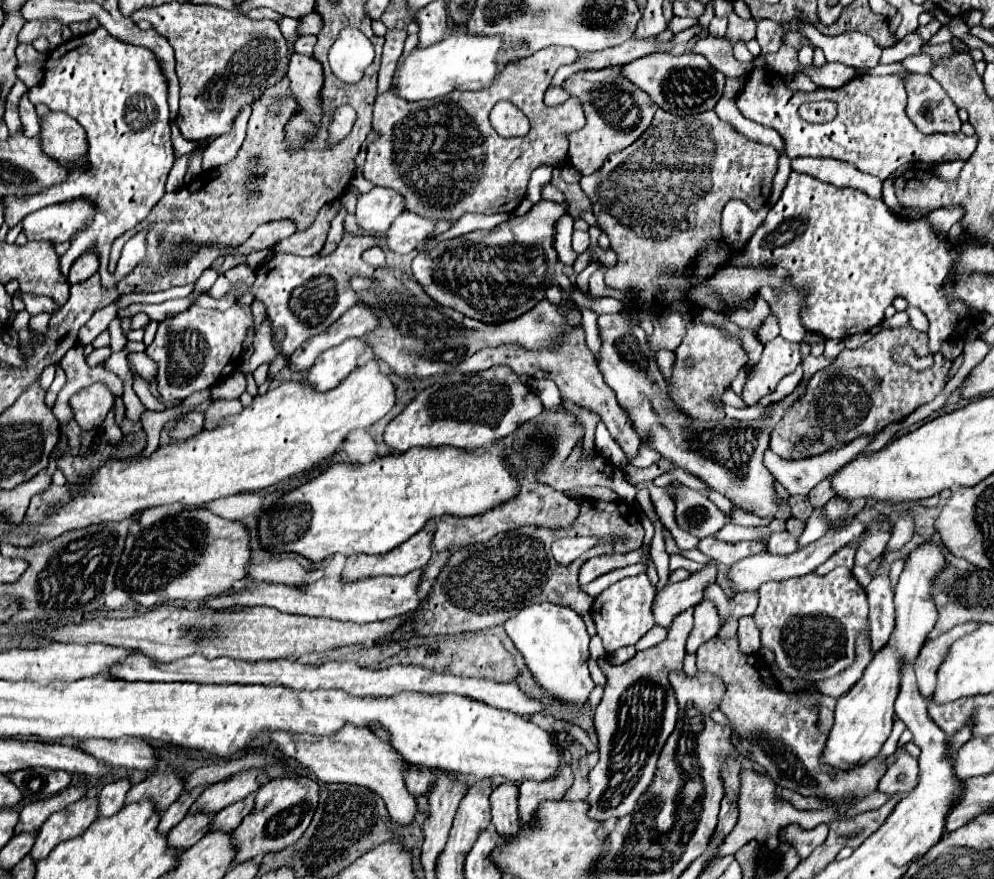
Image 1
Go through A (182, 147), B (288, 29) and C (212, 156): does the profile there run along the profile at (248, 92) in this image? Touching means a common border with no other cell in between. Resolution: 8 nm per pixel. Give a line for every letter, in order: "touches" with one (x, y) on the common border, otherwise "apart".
A: touches (188, 139)
B: touches (282, 34)
C: touches (234, 121)

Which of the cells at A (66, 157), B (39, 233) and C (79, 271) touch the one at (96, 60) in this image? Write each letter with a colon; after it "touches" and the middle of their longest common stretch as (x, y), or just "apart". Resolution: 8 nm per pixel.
A: touches (85, 135)
B: touches (66, 201)
C: touches (82, 254)

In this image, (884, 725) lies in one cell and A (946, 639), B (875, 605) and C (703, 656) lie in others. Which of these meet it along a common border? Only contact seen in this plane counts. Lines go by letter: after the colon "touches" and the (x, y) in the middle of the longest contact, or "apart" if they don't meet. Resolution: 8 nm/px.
A: touches (920, 650)
B: touches (894, 621)
C: touches (878, 753)

